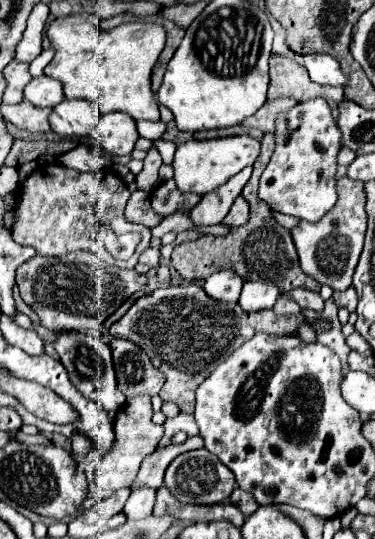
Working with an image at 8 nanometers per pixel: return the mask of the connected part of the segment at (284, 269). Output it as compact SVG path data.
M264 133L262 151L260 151L260 157L254 163L254 173L252 173L250 181L246 183L246 187L242 189L242 197L246 201L252 201L252 217L248 219L248 223L238 227L238 229L232 229L224 237L204 235L196 241L180 243L180 245L174 247L172 265L184 281L204 281L206 273L210 275L210 273L220 271L220 269L236 269L236 273L240 273L240 277L244 277L244 281L268 279L268 281L274 281L282 291L290 291L290 289L296 289L296 287L304 287L304 289L310 289L310 291L320 291L322 285L314 277L306 275L300 269L298 253L296 253L296 247L292 243L290 231L284 229L282 225L278 225L276 219L272 217L270 209L260 199L256 199L258 179L260 179L262 171L270 161L272 145L274 145L274 135Z

